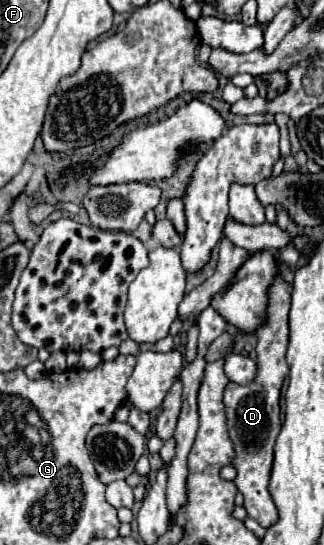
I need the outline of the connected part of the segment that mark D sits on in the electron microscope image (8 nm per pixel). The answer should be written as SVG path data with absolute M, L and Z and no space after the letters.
M276 276L270 286L270 302L268 302L268 318L266 324L258 328L258 346L256 346L256 362L258 376L254 382L240 386L228 382L224 390L224 406L228 420L228 434L234 446L234 458L230 466L236 468L234 484L244 494L244 508L250 518L254 518L262 528L270 528L278 522L278 508L268 492L270 470L274 460L274 442L280 434L280 388L288 372L286 364L286 348L288 348L288 310L290 310L290 292L282 276Z

